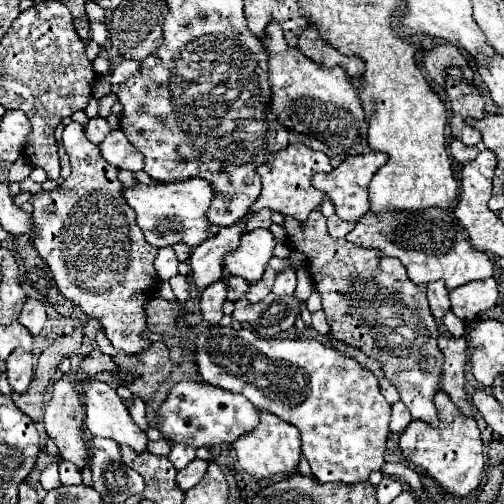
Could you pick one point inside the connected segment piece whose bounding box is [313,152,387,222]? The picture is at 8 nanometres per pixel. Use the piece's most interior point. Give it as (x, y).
(346, 186)

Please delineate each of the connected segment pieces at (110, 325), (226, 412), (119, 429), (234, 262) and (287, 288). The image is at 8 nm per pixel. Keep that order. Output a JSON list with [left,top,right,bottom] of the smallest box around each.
[[29,122,159,354],[157,382,259,448],[83,380,149,452],[225,230,275,284],[273,268,297,296]]

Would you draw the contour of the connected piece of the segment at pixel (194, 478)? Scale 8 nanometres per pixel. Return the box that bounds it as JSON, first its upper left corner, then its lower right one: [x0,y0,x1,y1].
[177,458,209,492]

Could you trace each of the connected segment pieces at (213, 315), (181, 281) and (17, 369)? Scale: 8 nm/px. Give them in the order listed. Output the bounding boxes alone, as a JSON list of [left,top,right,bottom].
[[201,280,227,324],[169,276,189,302],[7,348,33,394]]

